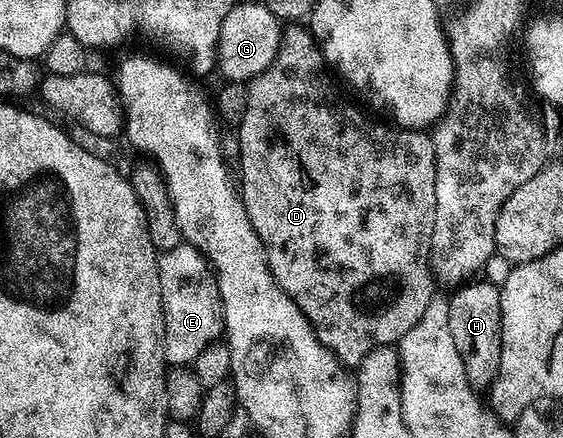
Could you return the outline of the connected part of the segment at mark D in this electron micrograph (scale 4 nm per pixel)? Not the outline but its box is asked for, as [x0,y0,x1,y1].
[236,26,436,366]

